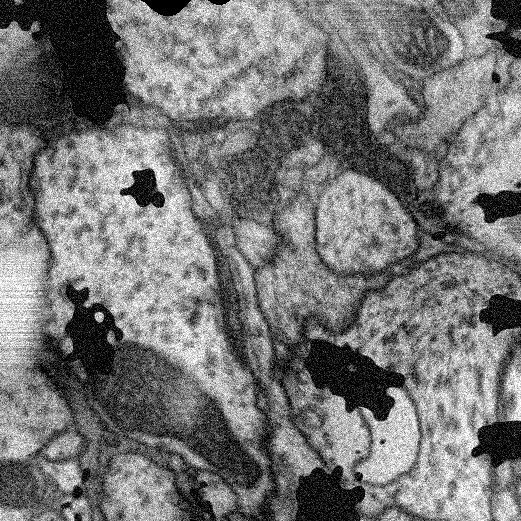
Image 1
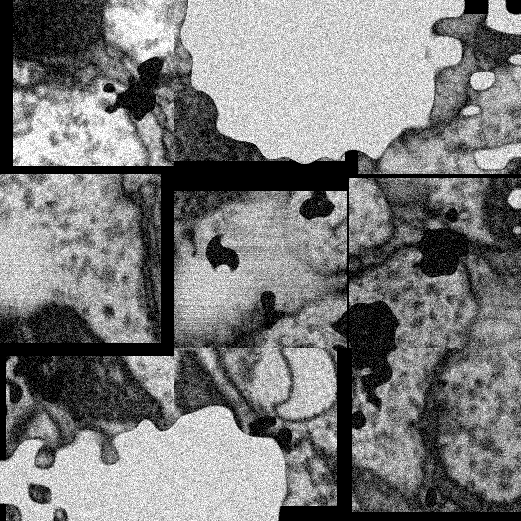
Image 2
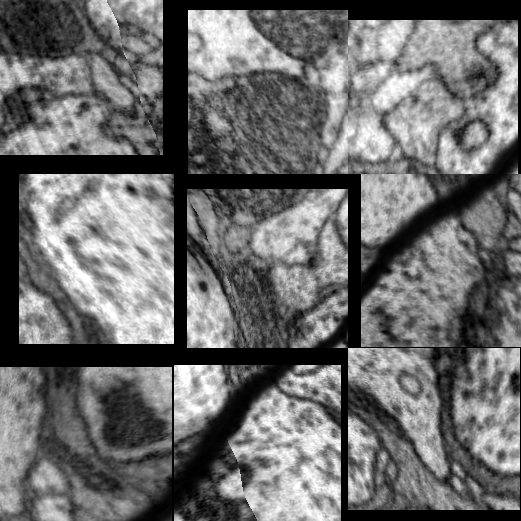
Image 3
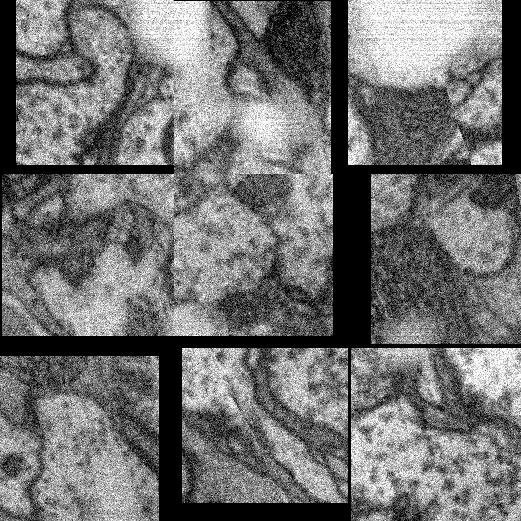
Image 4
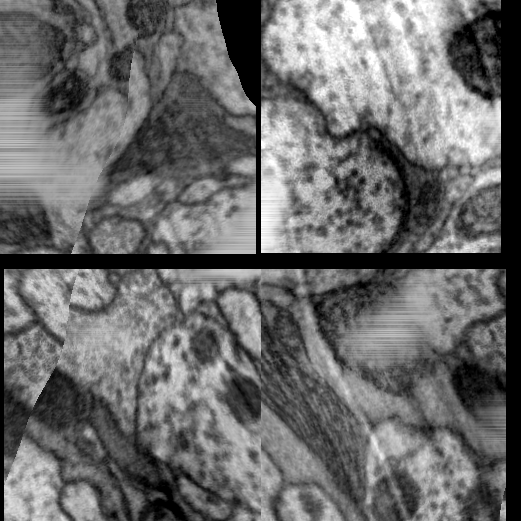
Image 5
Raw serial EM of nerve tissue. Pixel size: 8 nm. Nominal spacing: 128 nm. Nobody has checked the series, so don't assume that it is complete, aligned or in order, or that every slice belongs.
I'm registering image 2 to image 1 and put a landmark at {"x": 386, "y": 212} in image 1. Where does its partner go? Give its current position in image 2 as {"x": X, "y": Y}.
{"x": 355, "y": 191}

